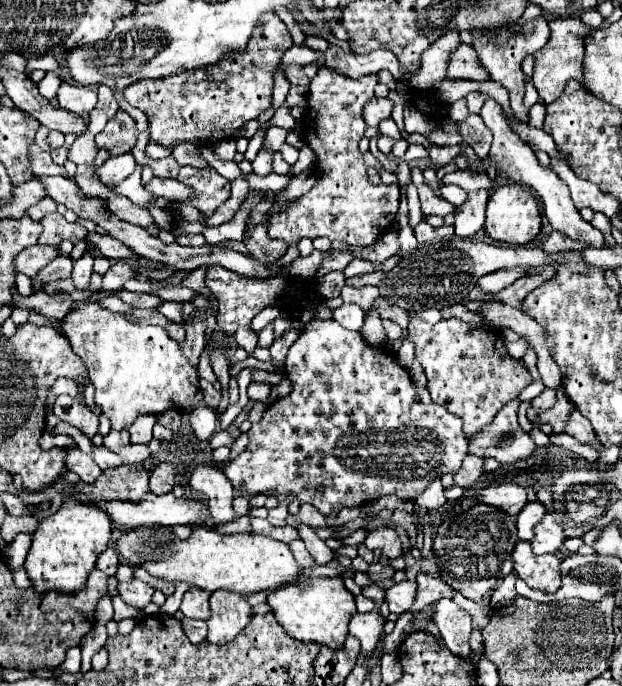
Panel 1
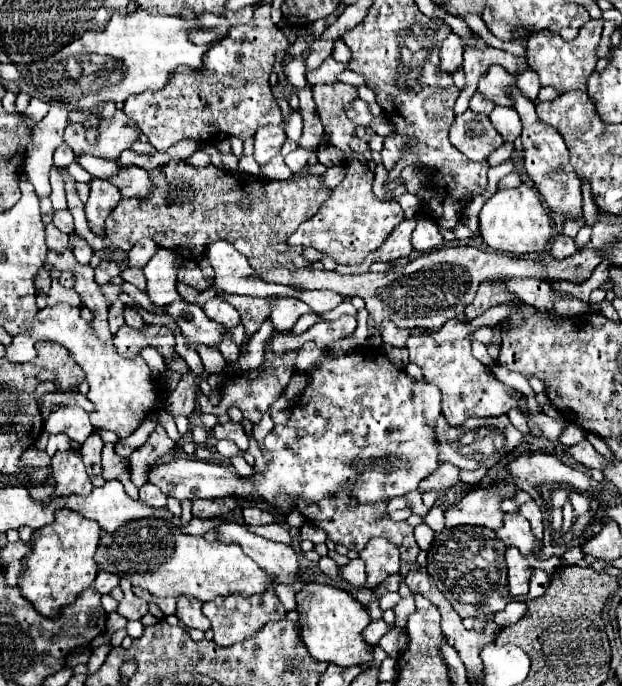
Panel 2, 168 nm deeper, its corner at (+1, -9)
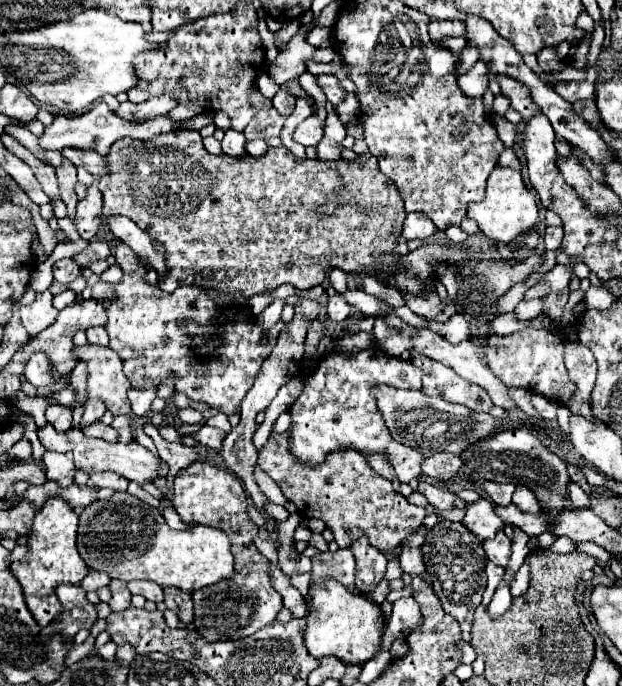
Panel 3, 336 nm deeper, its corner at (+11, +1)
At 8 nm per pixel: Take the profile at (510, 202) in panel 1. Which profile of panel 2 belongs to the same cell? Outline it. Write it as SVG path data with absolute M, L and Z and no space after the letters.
M520 184L518 188L498 190L490 200L486 200L484 208L480 210L480 236L492 250L498 252L508 252L516 256L538 254L550 242L552 218L544 210L538 194L530 186Z

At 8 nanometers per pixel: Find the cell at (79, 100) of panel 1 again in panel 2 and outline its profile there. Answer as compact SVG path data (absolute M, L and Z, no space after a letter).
M52 104L44 120L34 126L34 144L26 152L24 172L36 188L38 196L50 196L50 168L54 164L52 152L64 142L62 132L66 128L68 112L58 104Z

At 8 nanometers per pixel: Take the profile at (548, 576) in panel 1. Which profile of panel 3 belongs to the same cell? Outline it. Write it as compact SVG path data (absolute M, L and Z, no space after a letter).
M496 534L492 540L484 540L484 552L488 554L488 560L492 560L496 566L508 568L510 562L510 546L512 542L508 540L506 534Z

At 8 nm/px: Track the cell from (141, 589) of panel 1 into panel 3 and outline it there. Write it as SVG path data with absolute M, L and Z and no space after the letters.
M112 580L112 582L110 582L110 590L112 590L112 600L108 602L110 608L112 608L114 612L126 610L126 608L130 606L130 598L132 598L130 590L126 588L126 584L124 584L122 580Z

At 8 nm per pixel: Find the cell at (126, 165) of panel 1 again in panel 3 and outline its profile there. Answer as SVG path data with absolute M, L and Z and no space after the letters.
M98 178L88 186L86 196L78 200L76 210L76 228L84 240L92 240L92 236L98 232L102 216L102 192L98 190Z

